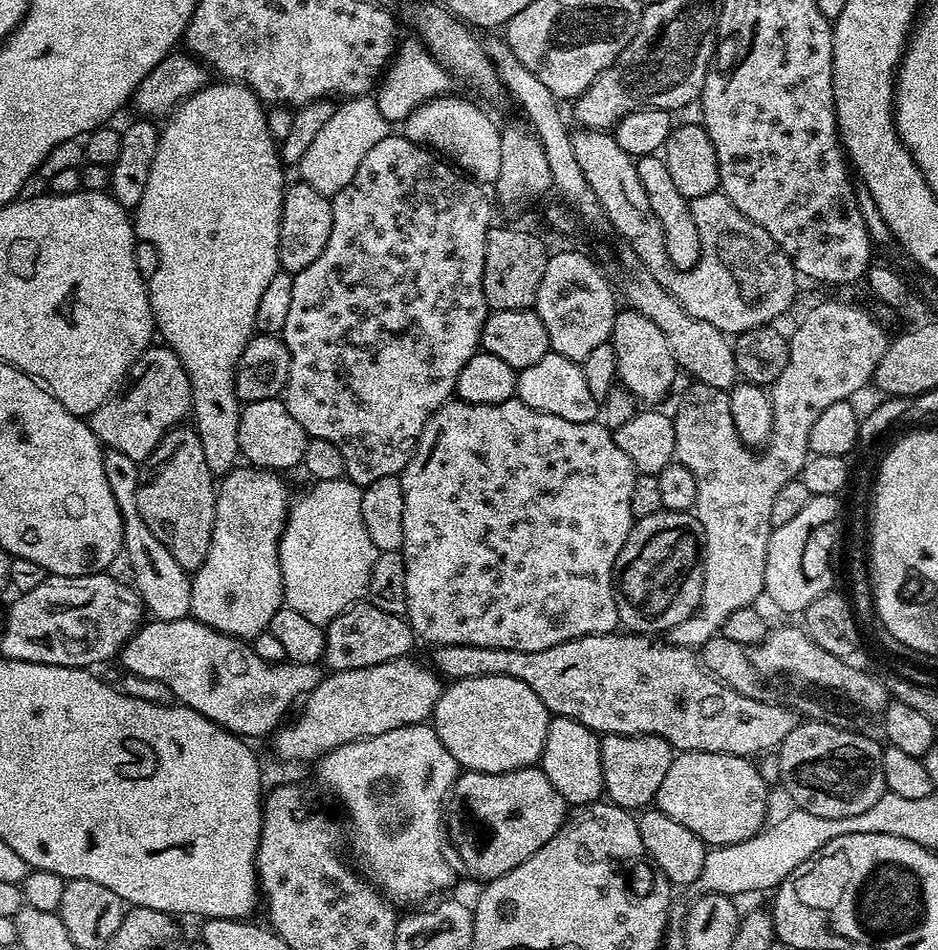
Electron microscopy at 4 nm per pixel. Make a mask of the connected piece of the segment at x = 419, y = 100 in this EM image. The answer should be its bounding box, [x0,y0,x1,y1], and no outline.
[374,37,451,124]

